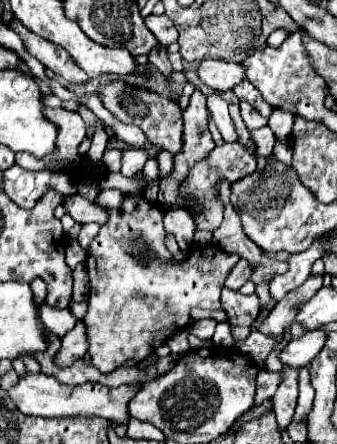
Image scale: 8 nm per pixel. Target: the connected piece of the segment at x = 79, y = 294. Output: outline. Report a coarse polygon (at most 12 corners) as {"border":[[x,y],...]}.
{"border":[[84,263],[74,267],[72,301],[86,301],[90,293]]}

